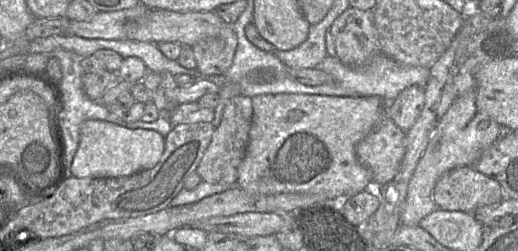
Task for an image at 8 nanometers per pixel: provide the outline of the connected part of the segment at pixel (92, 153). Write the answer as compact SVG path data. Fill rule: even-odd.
M87 120L80 130L78 150L69 174L76 178L116 178L155 166L165 148L165 138L150 129L131 129L101 120Z

